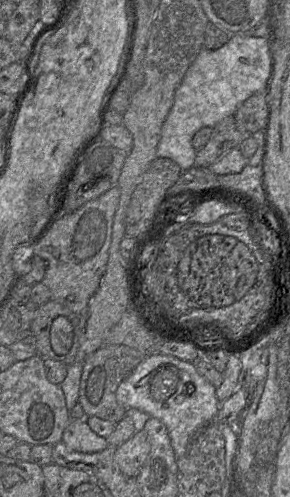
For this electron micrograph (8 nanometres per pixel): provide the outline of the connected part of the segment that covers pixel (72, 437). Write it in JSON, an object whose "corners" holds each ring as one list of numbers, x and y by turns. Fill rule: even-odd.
{"corners":[[71,420,63,432,62,442,80,453,100,452,109,446,107,439,96,434,85,420]]}

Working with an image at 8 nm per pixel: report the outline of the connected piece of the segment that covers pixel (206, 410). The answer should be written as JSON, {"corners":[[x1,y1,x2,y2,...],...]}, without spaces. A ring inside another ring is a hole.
{"corners":[[151,353,119,385,116,398,126,409,137,408,162,421,177,458,183,456,188,443,199,429,214,423,221,404,216,391,217,388,198,373,194,363,171,355]]}

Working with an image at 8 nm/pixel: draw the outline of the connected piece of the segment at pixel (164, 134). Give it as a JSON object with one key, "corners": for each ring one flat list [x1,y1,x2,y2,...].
{"corners":[[231,35,221,48,208,50,203,48,187,69,180,85,175,91,173,106,161,128,157,145,157,157,175,161,182,171,194,166,196,151,192,145,195,133,203,127,215,127,224,118,235,113,238,107,250,96,266,91,271,77,271,61,267,51,267,39,261,37]]}

